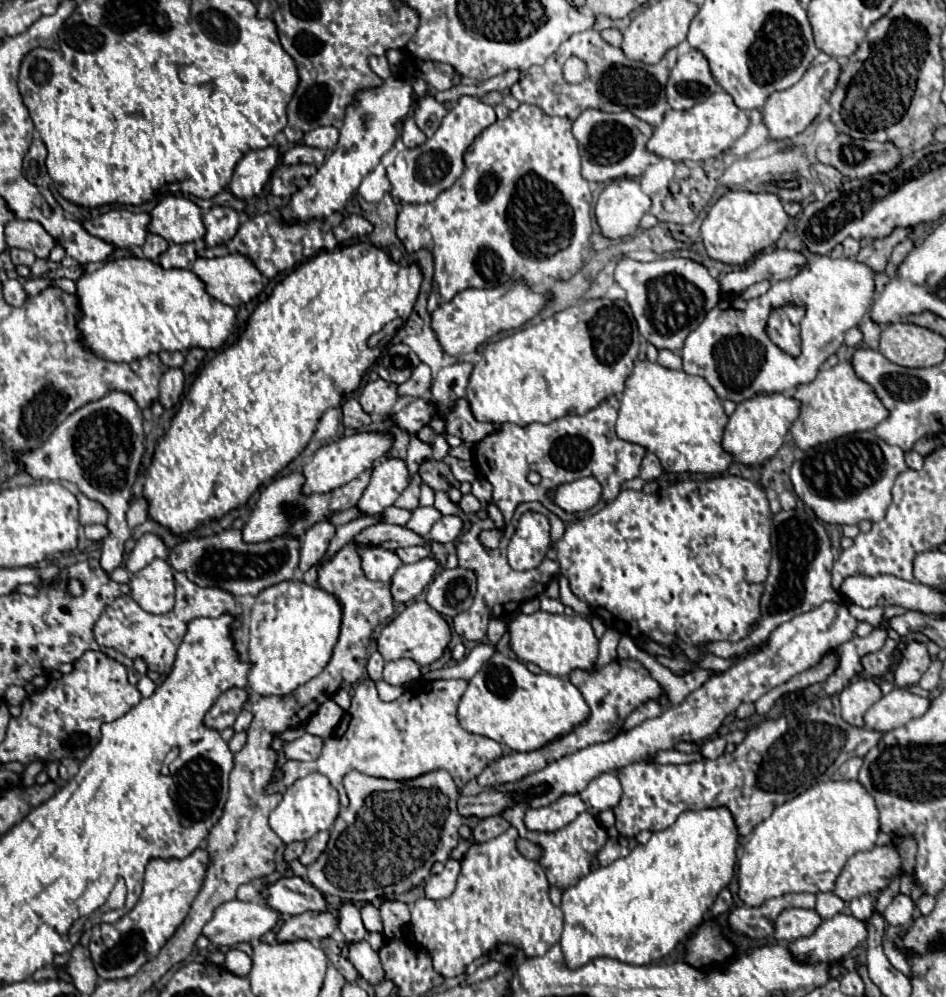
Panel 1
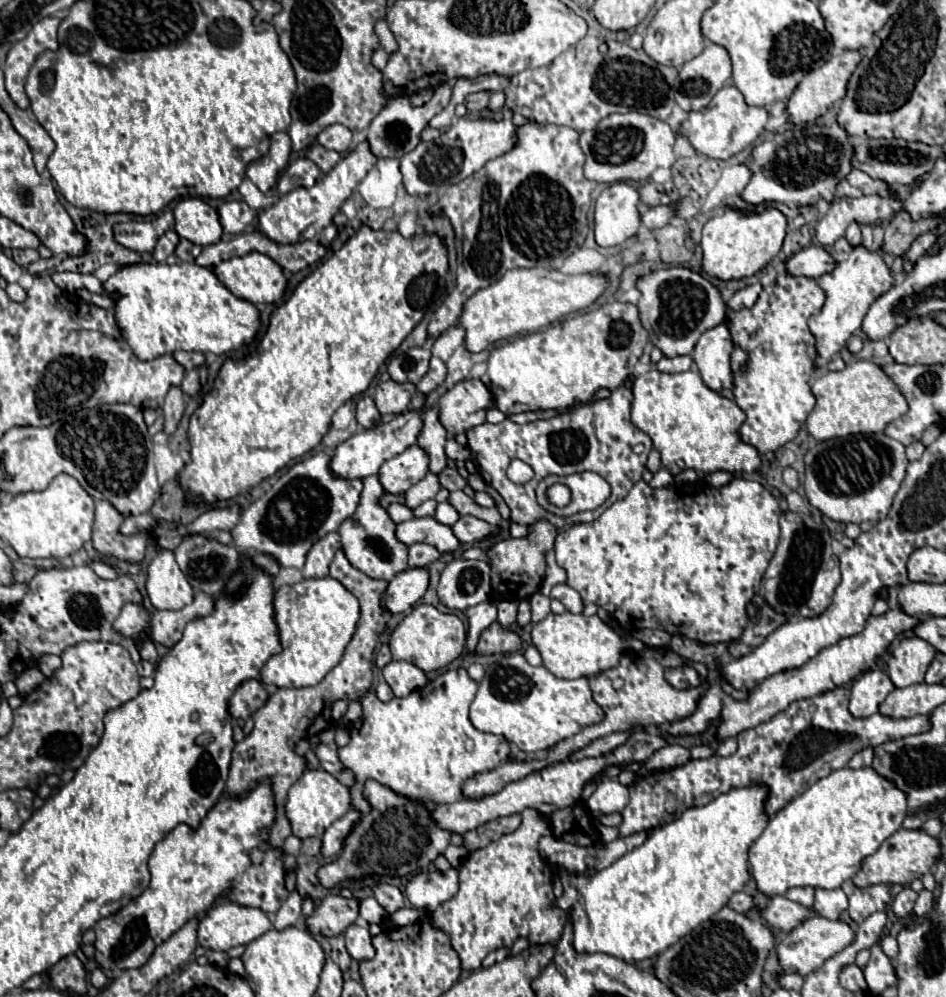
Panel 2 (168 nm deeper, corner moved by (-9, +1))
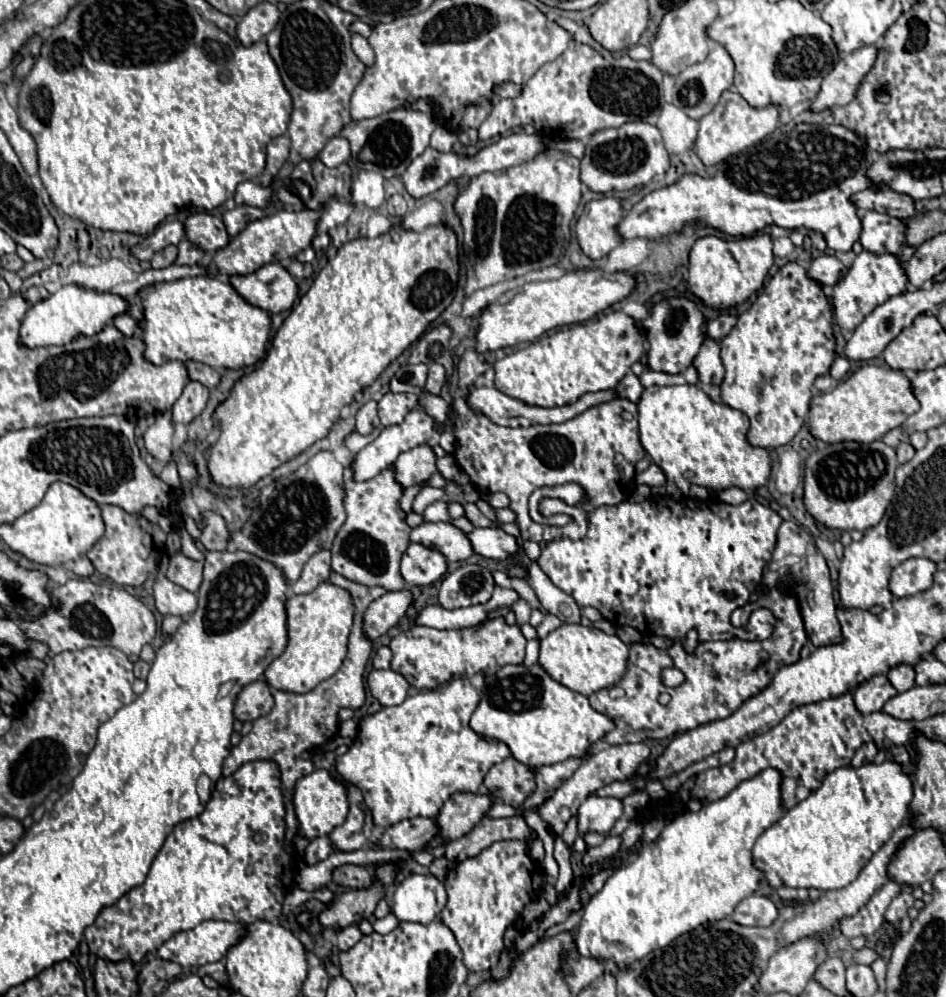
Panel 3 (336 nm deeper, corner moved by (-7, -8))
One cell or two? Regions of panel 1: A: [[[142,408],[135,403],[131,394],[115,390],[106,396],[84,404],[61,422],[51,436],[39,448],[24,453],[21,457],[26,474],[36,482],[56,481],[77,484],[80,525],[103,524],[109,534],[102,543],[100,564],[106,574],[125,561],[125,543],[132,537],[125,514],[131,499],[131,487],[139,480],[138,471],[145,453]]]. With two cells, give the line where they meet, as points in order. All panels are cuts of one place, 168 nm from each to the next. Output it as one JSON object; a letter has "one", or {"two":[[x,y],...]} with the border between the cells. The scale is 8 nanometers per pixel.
{"A":{"two":[[77,491],[80,490],[88,497],[96,499],[108,511],[106,524]]}}

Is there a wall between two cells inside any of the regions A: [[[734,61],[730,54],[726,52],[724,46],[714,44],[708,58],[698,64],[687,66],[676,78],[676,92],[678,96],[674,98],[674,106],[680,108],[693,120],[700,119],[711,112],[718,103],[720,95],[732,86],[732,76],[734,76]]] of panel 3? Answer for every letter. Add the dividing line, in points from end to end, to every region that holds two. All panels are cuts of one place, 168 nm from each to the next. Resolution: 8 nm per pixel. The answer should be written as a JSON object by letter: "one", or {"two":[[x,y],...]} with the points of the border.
{"A":"one"}

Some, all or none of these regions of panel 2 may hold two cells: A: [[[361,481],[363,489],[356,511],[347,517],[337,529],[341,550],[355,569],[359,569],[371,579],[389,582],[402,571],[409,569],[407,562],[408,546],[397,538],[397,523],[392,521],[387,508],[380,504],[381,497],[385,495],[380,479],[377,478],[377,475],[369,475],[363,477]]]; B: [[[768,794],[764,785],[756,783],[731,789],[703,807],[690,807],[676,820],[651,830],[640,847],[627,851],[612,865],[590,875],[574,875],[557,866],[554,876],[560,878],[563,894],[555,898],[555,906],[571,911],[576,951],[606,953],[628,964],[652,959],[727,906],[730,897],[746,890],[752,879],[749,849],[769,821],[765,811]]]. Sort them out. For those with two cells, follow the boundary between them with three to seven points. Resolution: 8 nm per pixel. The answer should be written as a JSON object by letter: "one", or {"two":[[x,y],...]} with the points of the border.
{"A":"one","B":"one"}

